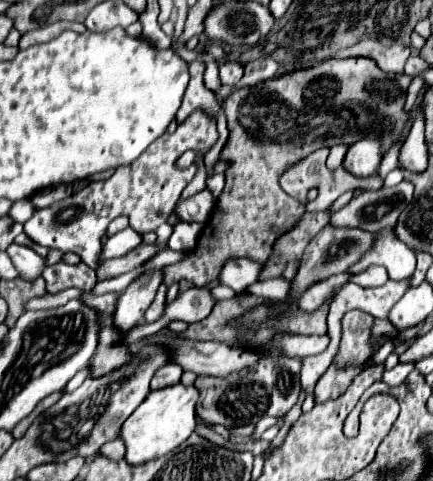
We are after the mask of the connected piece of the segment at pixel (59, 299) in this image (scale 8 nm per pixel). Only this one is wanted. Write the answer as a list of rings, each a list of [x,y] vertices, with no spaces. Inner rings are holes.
[[[64,289],[64,291],[60,291],[60,293],[48,293],[48,295],[44,295],[44,297],[36,297],[36,299],[30,299],[28,301],[28,305],[26,305],[26,309],[54,309],[54,307],[58,307],[58,305],[64,305],[64,303],[68,303],[70,299],[74,299],[74,297],[80,297],[82,293],[80,293],[80,289]]]

